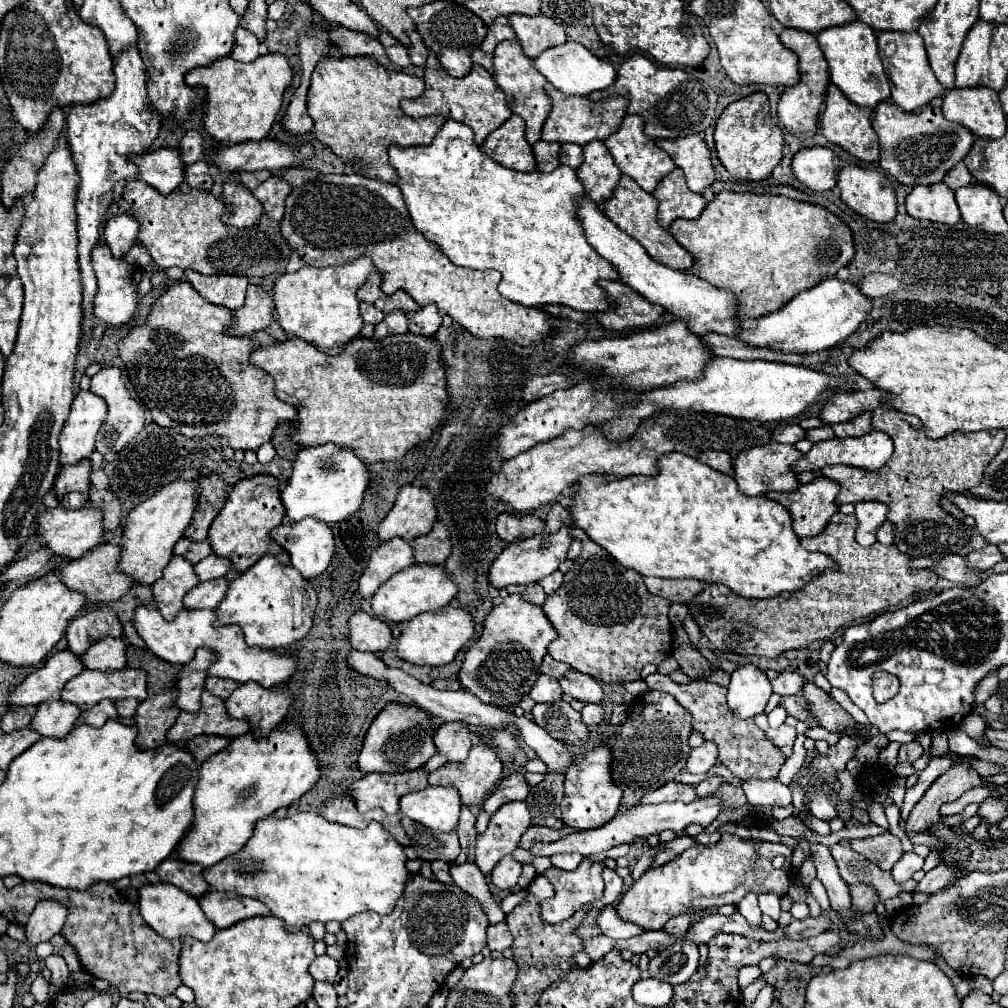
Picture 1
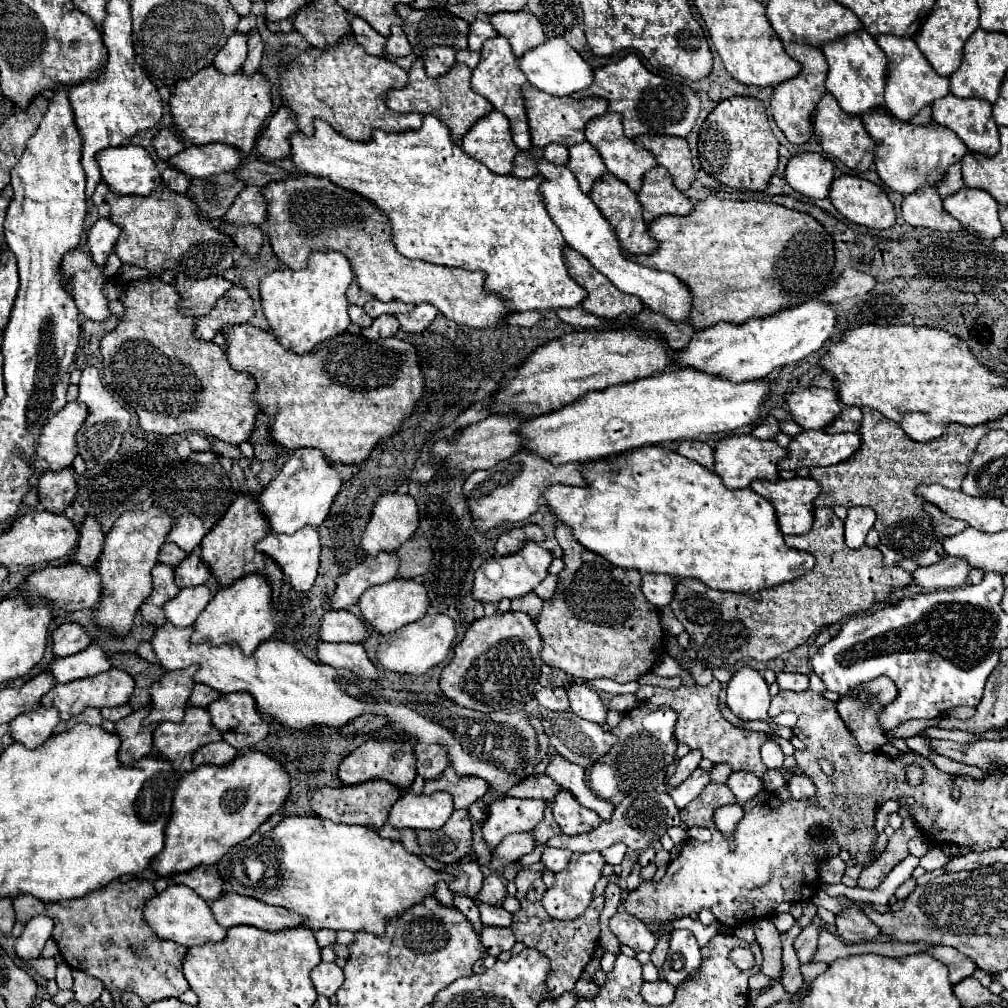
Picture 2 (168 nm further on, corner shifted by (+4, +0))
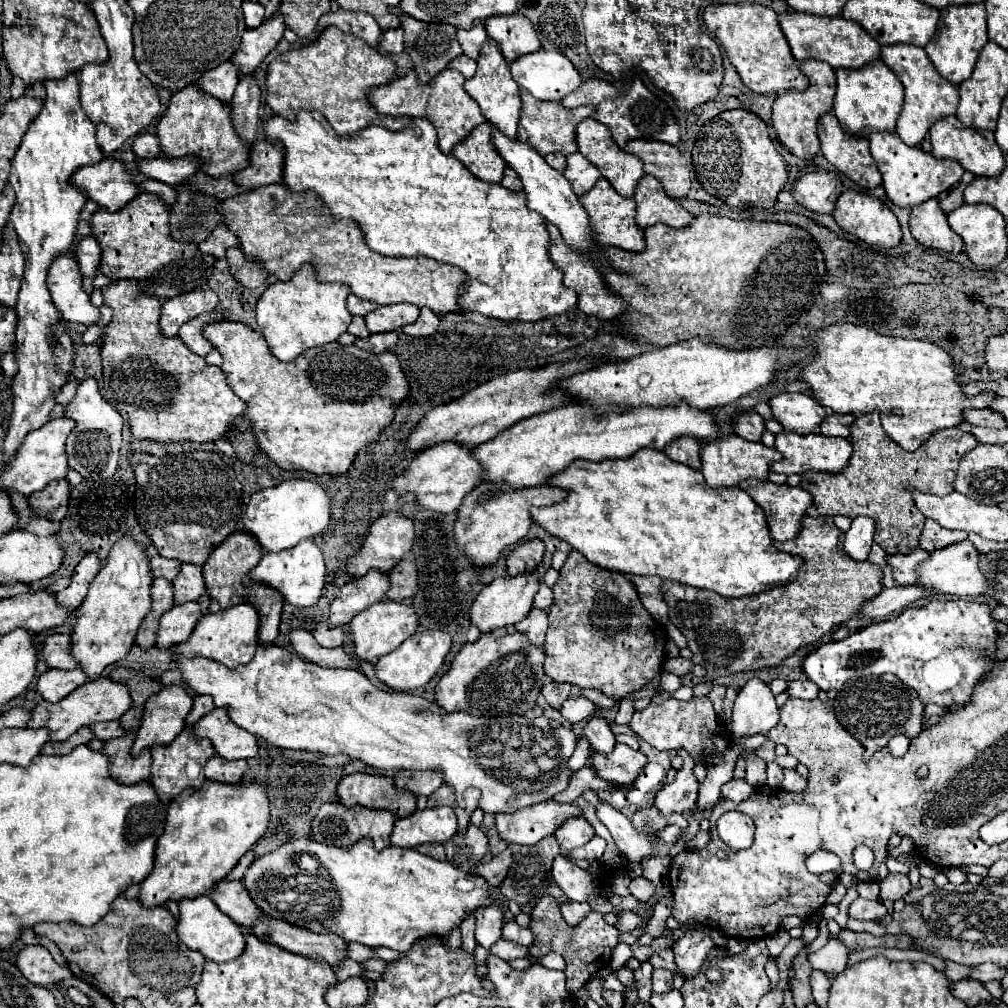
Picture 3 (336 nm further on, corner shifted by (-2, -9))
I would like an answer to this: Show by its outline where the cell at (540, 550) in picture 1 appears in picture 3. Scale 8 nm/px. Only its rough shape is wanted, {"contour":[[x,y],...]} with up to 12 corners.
{"contour":[[536,572],[496,578],[470,608],[482,632],[524,620]]}

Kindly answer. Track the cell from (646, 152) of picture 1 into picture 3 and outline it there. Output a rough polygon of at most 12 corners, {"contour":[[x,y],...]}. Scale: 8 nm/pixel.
{"contour":[[592,118],[576,128],[576,142],[614,186],[634,196],[644,176],[638,156],[618,148],[606,124]]}

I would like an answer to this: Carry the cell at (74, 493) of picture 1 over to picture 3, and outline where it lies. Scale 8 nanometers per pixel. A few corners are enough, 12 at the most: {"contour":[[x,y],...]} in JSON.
{"contour":[[68,480],[30,494],[34,514],[60,522],[68,510]]}

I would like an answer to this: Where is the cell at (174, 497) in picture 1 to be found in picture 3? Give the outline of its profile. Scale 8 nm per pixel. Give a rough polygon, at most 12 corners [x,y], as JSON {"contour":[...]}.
{"contour":[[120,538],[76,610],[88,680],[130,652],[152,608],[142,544]]}

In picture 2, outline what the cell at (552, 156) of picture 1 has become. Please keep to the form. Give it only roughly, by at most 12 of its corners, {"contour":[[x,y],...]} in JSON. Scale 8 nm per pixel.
{"contour":[[542,149],[518,151],[514,157],[514,177],[534,177],[536,157]]}

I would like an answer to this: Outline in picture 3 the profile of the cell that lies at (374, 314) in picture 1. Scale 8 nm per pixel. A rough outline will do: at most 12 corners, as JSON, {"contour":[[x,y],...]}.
{"contour":[[354,316],[348,332],[366,338],[370,336],[362,316]]}

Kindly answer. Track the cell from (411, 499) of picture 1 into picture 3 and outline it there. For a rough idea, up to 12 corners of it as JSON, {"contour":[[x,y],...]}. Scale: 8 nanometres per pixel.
{"contour":[[382,514],[358,554],[348,560],[356,578],[388,572],[414,544],[414,522]]}

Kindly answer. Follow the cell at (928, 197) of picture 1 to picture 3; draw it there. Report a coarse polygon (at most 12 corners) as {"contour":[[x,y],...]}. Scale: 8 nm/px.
{"contour":[[936,198],[910,212],[912,236],[926,248],[960,252]]}

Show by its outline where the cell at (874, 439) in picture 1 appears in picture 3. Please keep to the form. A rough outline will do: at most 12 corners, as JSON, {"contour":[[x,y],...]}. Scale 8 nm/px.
{"contour":[[776,434],[786,476],[840,474],[852,456],[846,438]]}

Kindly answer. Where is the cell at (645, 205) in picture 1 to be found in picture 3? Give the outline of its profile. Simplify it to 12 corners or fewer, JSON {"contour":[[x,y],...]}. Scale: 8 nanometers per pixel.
{"contour":[[606,178],[580,198],[602,246],[642,252],[636,202]]}

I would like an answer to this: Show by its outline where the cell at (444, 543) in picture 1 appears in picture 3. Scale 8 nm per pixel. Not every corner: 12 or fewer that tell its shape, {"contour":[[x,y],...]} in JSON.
{"contour":[[414,560],[398,562],[388,572],[386,598],[402,602],[416,594]]}

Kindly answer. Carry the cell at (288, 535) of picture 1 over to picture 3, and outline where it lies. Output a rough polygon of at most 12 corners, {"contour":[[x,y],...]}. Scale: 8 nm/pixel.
{"contour":[[314,540],[268,552],[250,572],[298,608],[318,602],[324,556]]}

